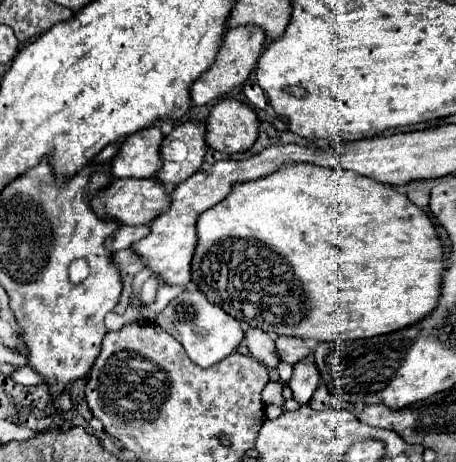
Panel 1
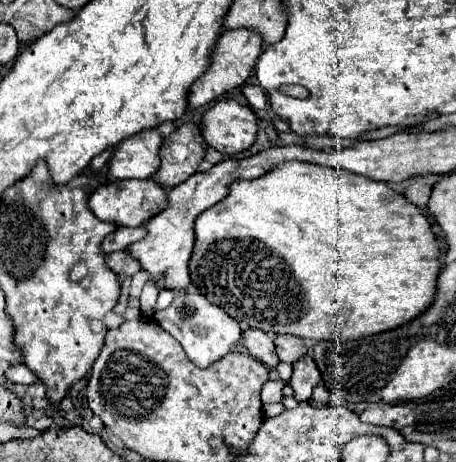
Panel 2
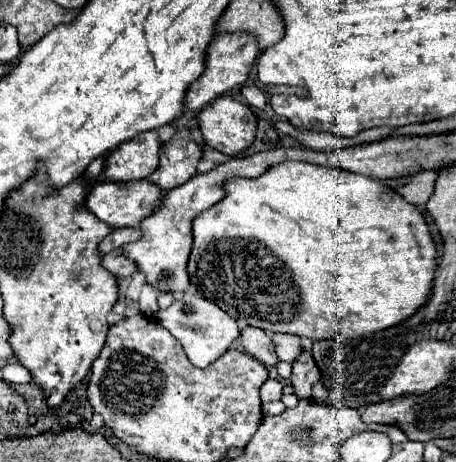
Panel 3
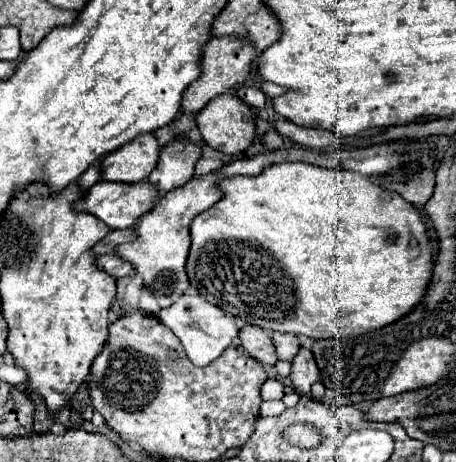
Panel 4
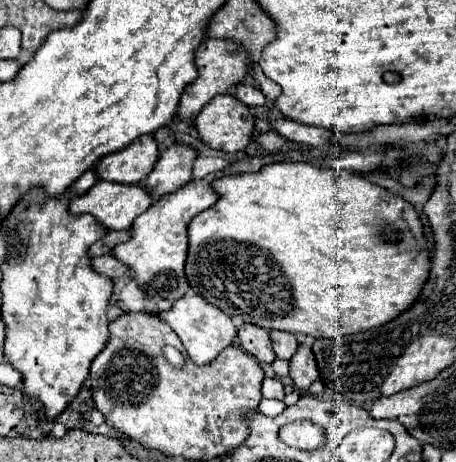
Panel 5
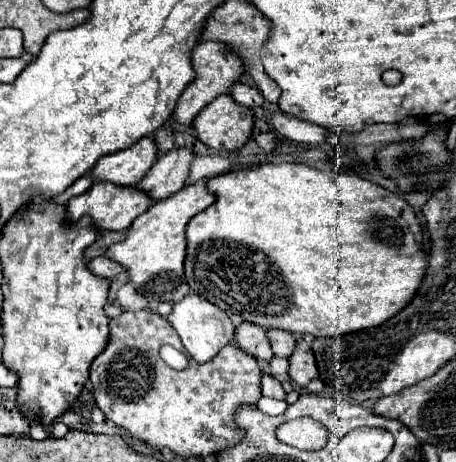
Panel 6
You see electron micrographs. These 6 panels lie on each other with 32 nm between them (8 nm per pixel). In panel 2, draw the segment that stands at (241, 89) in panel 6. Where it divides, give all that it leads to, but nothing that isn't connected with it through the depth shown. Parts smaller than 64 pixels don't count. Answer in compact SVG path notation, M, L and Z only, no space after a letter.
M248 84L248 86L242 88L242 94L250 102L250 106L254 106L254 108L266 108L266 94L264 94L264 90L260 86Z

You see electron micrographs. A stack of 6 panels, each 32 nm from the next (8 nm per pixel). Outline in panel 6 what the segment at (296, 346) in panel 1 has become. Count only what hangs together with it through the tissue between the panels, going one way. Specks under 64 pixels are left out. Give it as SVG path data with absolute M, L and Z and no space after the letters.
M266 330L266 336L272 344L272 352L276 356L282 356L282 358L290 358L294 346L296 346L296 336L292 332L286 332L286 330Z

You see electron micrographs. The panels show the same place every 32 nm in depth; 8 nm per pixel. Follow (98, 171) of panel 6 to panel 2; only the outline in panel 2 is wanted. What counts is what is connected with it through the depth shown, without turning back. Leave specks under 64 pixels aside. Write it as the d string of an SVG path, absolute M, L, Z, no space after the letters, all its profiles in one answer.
M156 128L138 132L136 136L120 142L108 162L108 180L150 178L160 166L160 144L162 138Z

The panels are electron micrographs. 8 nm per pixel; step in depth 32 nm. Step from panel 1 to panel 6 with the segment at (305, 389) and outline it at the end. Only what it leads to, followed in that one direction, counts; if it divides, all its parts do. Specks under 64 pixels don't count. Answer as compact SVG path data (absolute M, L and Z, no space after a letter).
M300 338L296 342L296 350L290 356L290 370L288 376L292 378L292 382L300 388L304 388L312 378L318 376L316 370L316 362L314 362L314 354L310 344L306 344L304 338Z

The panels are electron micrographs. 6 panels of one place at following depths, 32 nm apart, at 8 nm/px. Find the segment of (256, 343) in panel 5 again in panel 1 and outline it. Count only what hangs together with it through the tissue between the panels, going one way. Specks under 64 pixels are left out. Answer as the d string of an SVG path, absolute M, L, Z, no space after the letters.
M250 328L244 334L244 344L248 348L248 352L262 362L268 368L276 368L278 366L278 356L276 356L276 348L274 348L274 338L258 328Z

